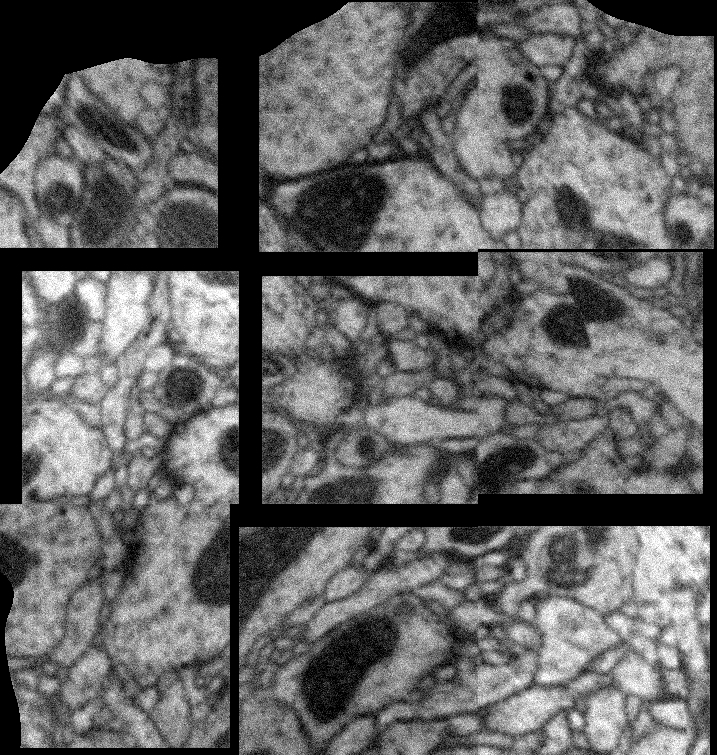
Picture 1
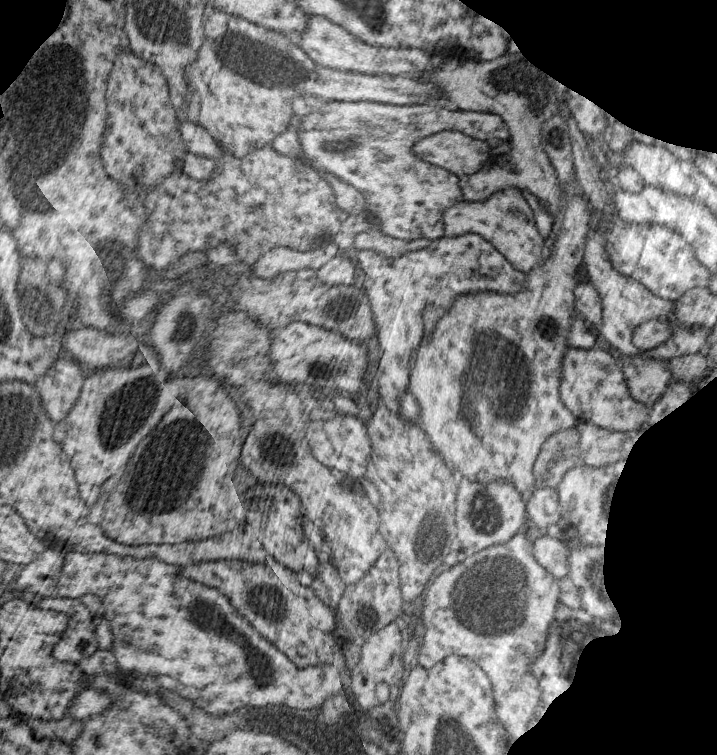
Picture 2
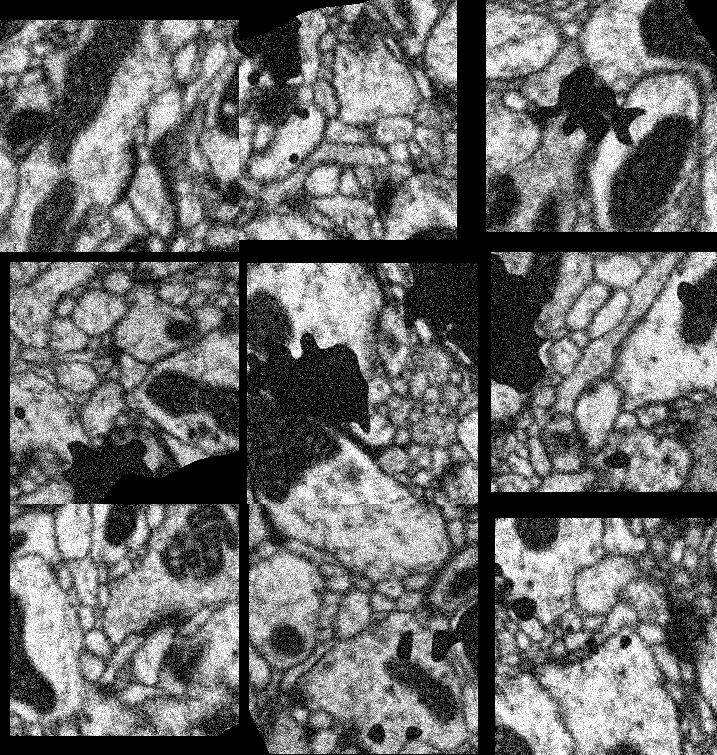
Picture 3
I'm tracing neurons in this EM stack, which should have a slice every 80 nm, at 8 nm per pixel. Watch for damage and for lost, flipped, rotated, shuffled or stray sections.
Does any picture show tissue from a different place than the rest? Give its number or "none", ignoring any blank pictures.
2

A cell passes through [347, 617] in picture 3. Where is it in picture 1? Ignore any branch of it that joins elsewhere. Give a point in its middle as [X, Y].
[501, 213]

